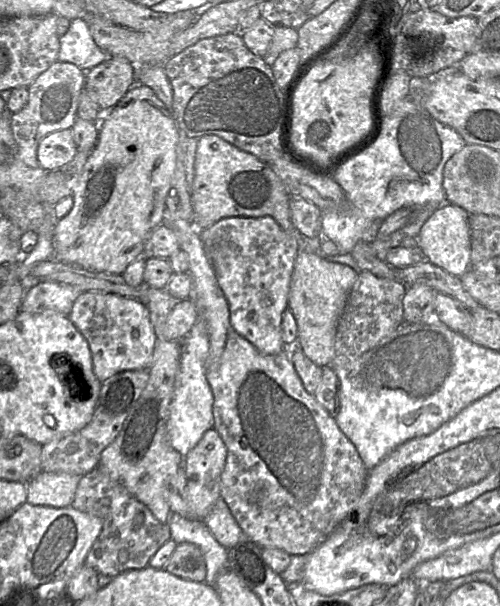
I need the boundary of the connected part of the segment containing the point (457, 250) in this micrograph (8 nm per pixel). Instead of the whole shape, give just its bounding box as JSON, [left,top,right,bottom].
[417,203,472,277]

